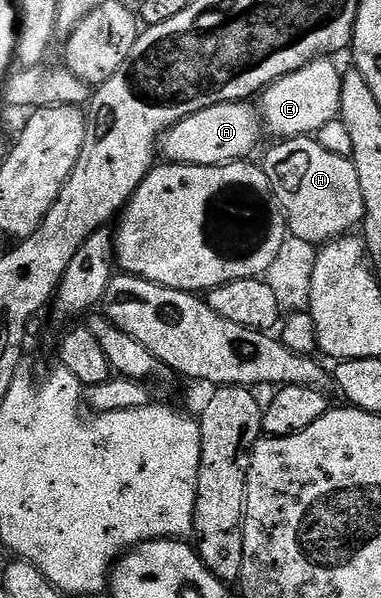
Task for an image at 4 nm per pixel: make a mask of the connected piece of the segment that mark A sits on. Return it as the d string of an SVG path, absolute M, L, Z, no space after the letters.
M249 102L216 104L207 106L175 126L171 126L159 140L159 152L170 164L198 164L211 167L213 164L232 164L249 158L253 147L261 140L263 121L256 107Z

